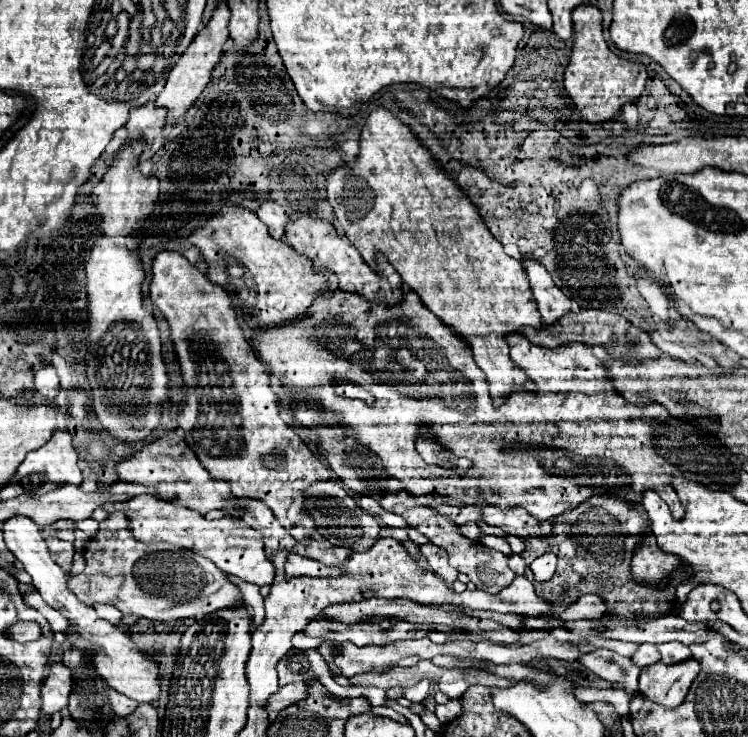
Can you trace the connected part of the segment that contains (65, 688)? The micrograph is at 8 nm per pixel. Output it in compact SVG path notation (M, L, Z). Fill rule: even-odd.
M62 663L50 667L48 677L42 683L42 706L46 715L62 711L68 705L68 695L72 689L72 673Z

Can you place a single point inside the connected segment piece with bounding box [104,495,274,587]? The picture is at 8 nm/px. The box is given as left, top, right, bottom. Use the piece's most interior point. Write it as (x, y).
(236, 548)

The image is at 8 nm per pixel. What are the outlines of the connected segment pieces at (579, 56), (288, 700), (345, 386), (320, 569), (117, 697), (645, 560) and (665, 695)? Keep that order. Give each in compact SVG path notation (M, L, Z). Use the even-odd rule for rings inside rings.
M580 5L572 11L574 23L574 47L570 65L564 71L564 87L566 93L574 99L576 107L582 113L584 121L602 123L616 117L618 109L628 103L636 101L648 79L646 65L638 61L630 61L618 57L602 37L602 11L596 5Z
M288 683L284 687L280 687L278 693L274 693L274 697L268 701L266 705L266 711L272 713L272 711L282 711L284 707L300 701L304 697L304 691L306 691L306 685L304 683Z
M342 381L342 383L338 385L338 395L342 395L342 397L362 399L362 401L368 401L368 403L372 403L372 401L374 401L374 397L372 397L370 393L362 391L360 387L356 387L356 385L352 385L352 383L346 383L346 381Z
M290 555L288 563L286 563L286 575L294 577L294 575L312 575L312 577L336 577L340 571L334 567L326 567L318 561L300 557L300 555Z
M110 687L106 689L106 695L108 695L108 705L116 715L130 715L138 707L138 701L134 701Z
M646 531L644 543L636 549L632 559L632 575L638 583L652 583L656 587L662 587L674 569L678 569L684 561L680 561L674 555L664 553L652 535L652 531Z
M696 659L682 661L678 665L666 665L660 661L652 663L640 673L640 693L644 693L654 703L674 709L684 701L698 673L700 665Z

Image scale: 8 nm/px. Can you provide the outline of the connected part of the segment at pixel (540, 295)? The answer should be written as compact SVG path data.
M522 255L522 265L526 267L528 279L530 279L530 289L532 295L538 303L538 311L544 319L544 323L556 323L560 317L564 317L566 313L574 311L576 305L570 297L566 297L560 287L556 287L556 283L552 281L550 273L546 271L546 267L542 263L538 263L536 259L530 259L526 255Z

